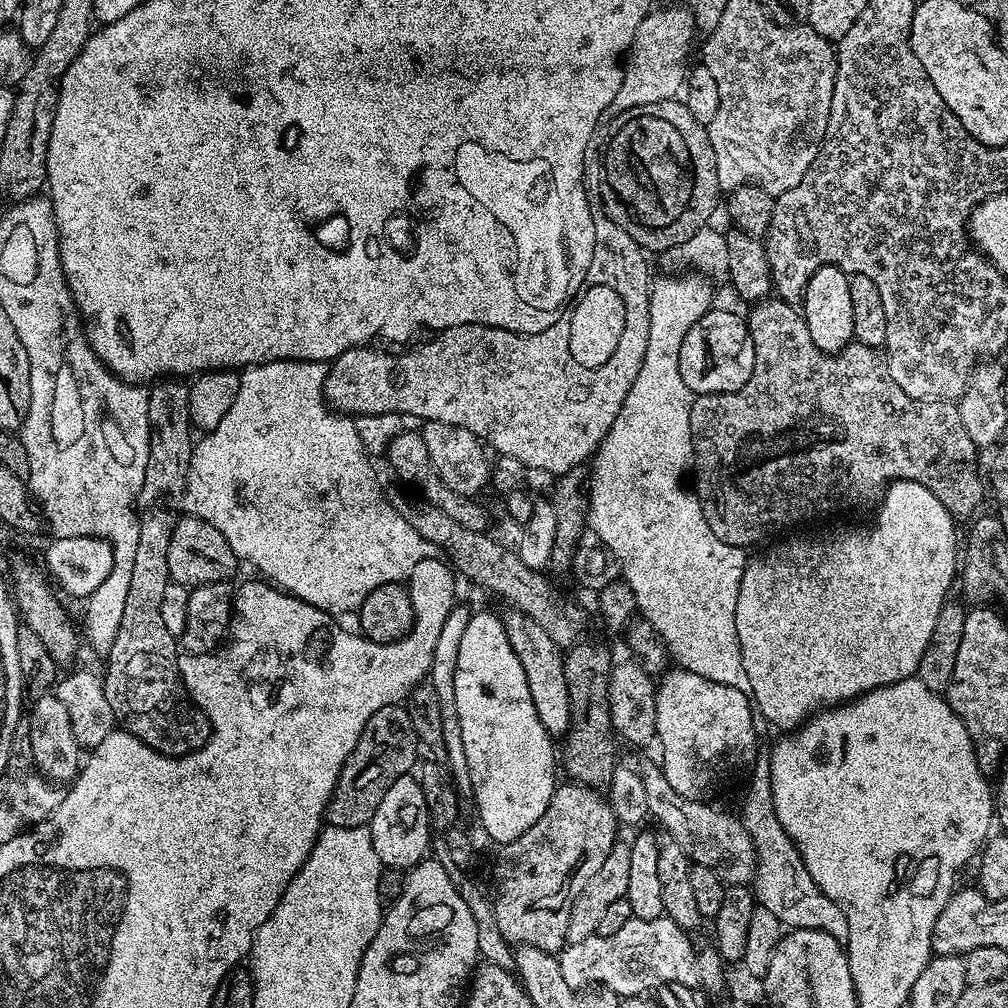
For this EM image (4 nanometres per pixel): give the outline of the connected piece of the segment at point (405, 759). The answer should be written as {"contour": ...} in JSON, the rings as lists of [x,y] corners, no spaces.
{"contour":[[[400,704],[382,706],[382,710],[366,722],[354,750],[350,750],[338,774],[336,788],[328,803],[327,823],[334,828],[371,825],[386,790],[390,790],[398,778],[409,775],[417,767],[416,750],[418,741],[407,707]]]}

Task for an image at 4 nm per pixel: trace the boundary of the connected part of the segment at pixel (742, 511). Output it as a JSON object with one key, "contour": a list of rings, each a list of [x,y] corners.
{"contour":[[[782,299],[758,300],[751,308],[752,313],[747,313],[746,316],[754,342],[754,370],[750,374],[750,382],[746,382],[746,386],[742,386],[736,392],[696,396],[690,410],[694,472],[696,468],[694,491],[700,500],[706,522],[710,522],[710,530],[714,530],[714,534],[718,534],[722,542],[748,550],[751,549],[751,544],[756,544],[759,540],[782,531],[783,528],[792,528],[795,524],[802,523],[807,516],[828,516],[831,512],[852,512],[855,508],[868,508],[883,497],[888,485],[894,480],[909,480],[926,486],[926,490],[930,490],[930,494],[934,494],[934,498],[938,498],[938,502],[946,506],[946,510],[953,518],[968,515],[971,517],[977,511],[975,508],[984,496],[986,498],[986,480],[981,469],[980,472],[976,469],[978,449],[974,442],[970,442],[970,434],[966,434],[966,426],[962,426],[960,410],[955,403],[947,400],[910,398],[910,394],[906,394],[906,390],[902,390],[902,386],[898,386],[898,382],[894,382],[888,373],[885,353],[881,349],[853,342],[835,354],[820,352],[818,346],[814,346],[814,338],[810,338],[810,330],[803,315]]]}

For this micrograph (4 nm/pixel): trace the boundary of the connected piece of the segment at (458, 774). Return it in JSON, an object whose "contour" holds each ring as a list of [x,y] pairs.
{"contour":[[[460,602],[450,610],[450,618],[446,618],[439,625],[441,628],[440,632],[435,633],[436,645],[430,673],[430,683],[437,692],[438,702],[441,703],[443,741],[446,746],[443,759],[446,761],[446,771],[455,785],[456,795],[460,798],[471,797],[472,783],[466,762],[466,746],[462,746],[462,726],[458,722],[458,706],[454,702],[454,670],[458,666],[458,645],[462,643],[462,630],[466,630],[471,617],[470,608],[467,608],[464,602]]]}

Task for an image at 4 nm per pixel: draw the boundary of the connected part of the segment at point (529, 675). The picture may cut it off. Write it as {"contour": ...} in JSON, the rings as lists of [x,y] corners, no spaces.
{"contour":[[[508,610],[508,613],[503,613],[502,619],[506,638],[510,638],[510,646],[514,654],[518,654],[518,662],[522,662],[522,671],[526,674],[526,686],[530,686],[530,702],[534,702],[534,710],[542,726],[549,736],[563,737],[573,725],[570,714],[570,692],[566,690],[566,674],[564,673],[565,653],[552,641],[550,634],[546,634],[546,630],[542,630],[542,626],[538,626],[538,622],[534,622],[534,618],[530,618],[525,612]]]}

